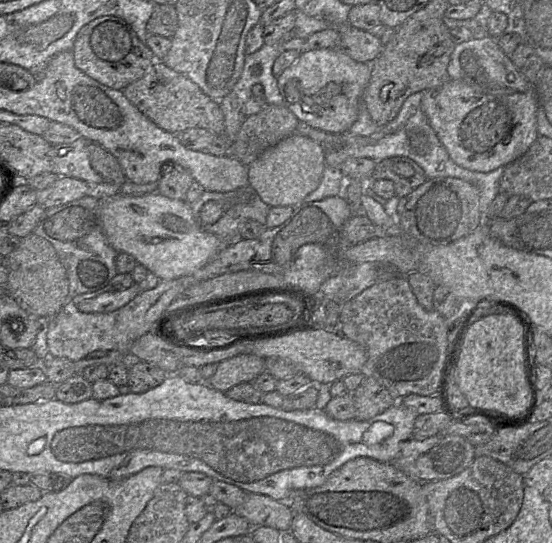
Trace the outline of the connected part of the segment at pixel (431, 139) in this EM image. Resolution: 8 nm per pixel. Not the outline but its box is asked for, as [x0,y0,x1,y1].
[325,91,506,220]

